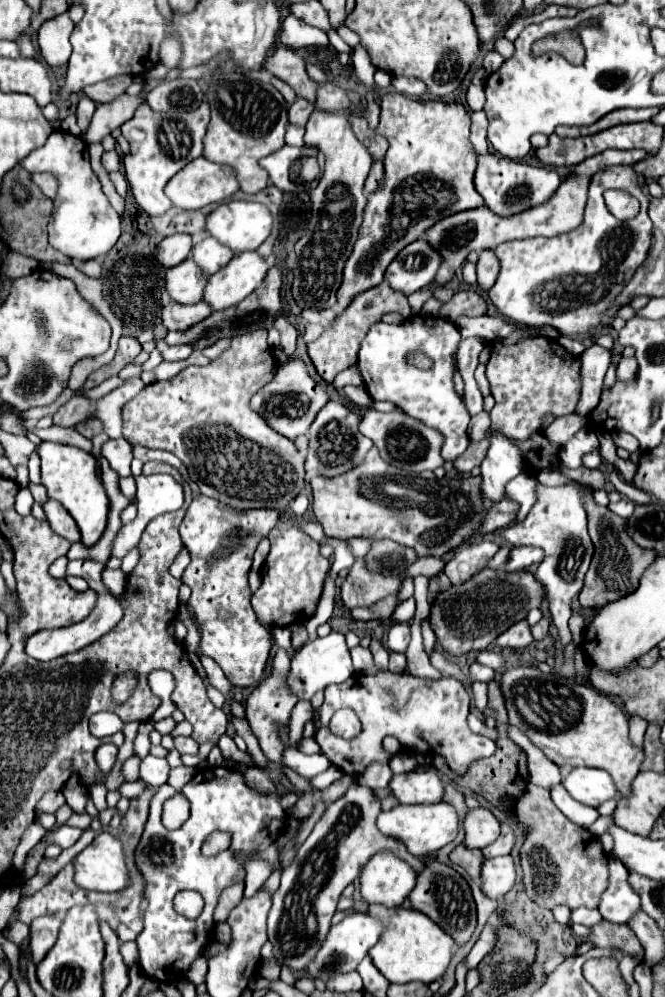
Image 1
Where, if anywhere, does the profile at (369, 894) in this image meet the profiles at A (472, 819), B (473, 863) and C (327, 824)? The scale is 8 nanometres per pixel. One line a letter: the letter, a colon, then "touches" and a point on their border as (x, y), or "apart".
A: apart
B: apart
C: touches (392, 853)

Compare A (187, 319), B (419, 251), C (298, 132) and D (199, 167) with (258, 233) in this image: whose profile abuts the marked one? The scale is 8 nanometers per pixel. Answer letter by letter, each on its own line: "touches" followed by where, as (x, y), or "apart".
A: apart
B: apart
C: apart
D: touches (225, 200)

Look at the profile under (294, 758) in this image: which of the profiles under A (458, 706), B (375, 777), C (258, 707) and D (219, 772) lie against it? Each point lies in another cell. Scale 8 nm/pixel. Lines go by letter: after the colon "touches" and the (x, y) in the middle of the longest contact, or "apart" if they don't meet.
A: touches (326, 757)
B: apart
C: touches (291, 767)
D: apart

